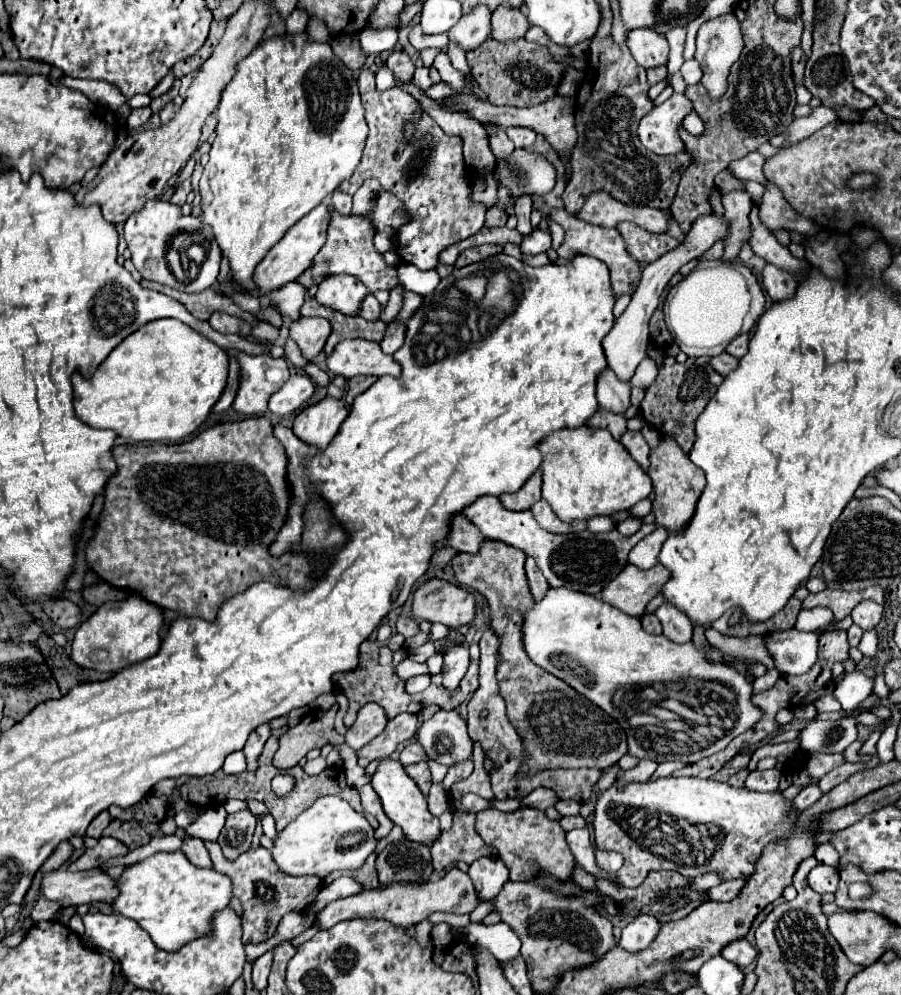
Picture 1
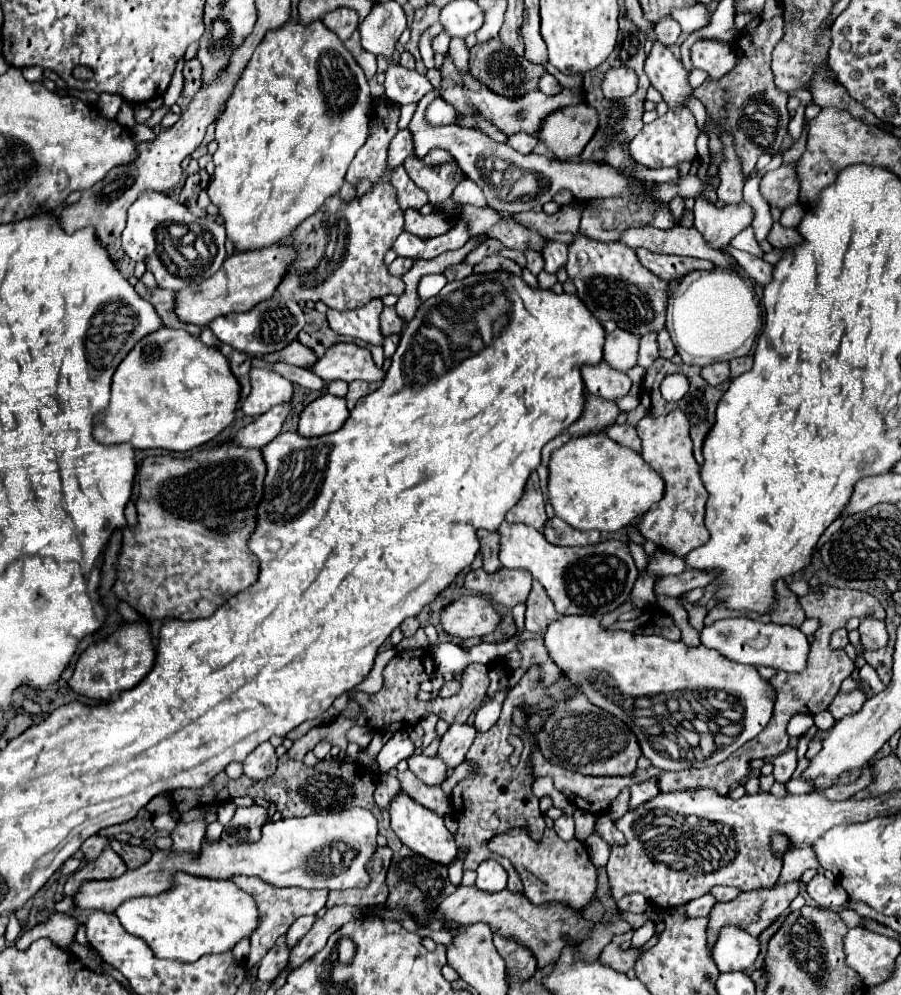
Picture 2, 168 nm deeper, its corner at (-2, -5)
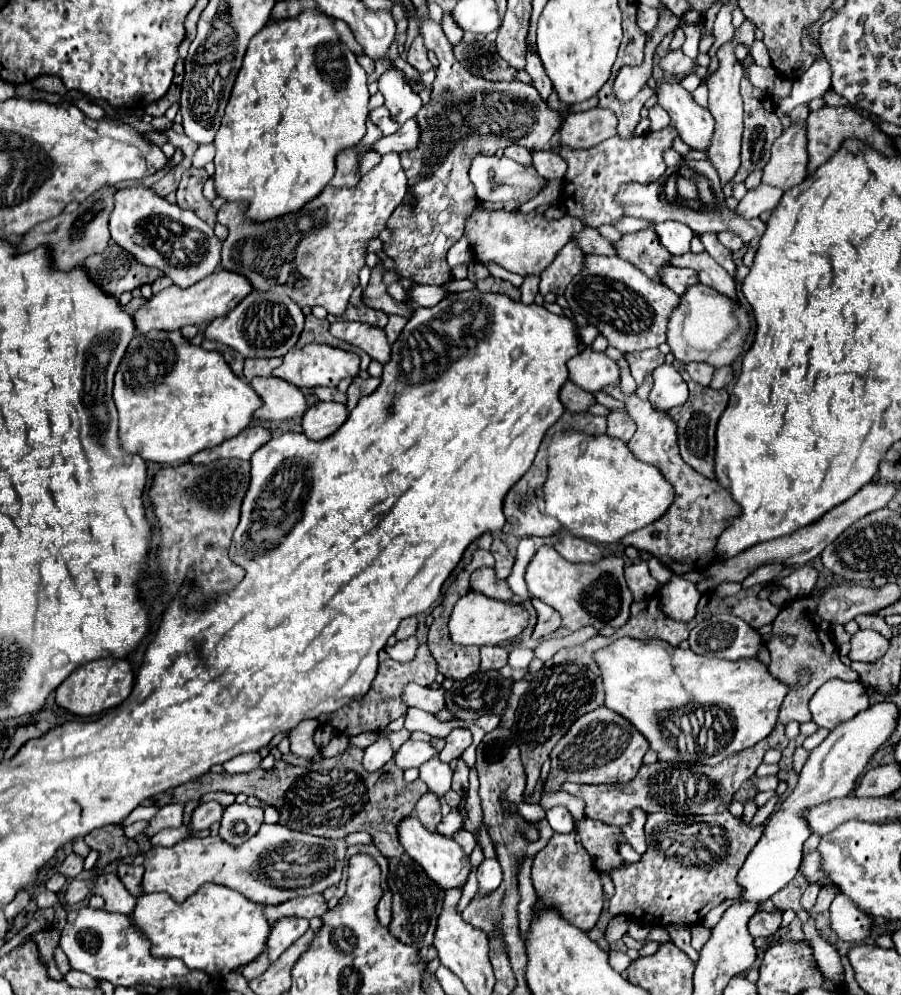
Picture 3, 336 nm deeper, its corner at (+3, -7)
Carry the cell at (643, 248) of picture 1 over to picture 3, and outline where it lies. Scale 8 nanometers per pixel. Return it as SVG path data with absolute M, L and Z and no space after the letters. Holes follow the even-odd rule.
M667 265L667 267L661 267L659 269L659 279L661 283L665 283L667 287L671 287L677 295L683 295L685 293L685 287L697 283L697 273L693 269L685 269L685 267L673 267L673 265Z

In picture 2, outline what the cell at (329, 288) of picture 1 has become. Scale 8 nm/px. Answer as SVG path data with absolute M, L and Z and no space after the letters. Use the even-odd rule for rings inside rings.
M372 299L362 309L354 311L334 311L328 309L330 329L338 335L346 335L352 339L362 339L372 345L382 345L384 337L380 333L380 313L384 305L380 299Z

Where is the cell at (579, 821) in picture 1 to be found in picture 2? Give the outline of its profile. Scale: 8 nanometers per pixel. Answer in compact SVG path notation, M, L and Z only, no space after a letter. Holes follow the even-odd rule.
M578 809L574 813L574 821L576 821L576 839L578 841L586 841L592 833L594 833L594 825L596 825L596 817L592 813L586 813L582 809Z

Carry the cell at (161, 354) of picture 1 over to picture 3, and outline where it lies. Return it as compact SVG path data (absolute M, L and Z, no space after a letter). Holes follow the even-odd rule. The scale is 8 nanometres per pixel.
M149 331L133 337L123 363L115 373L113 399L119 411L121 449L139 455L145 461L167 465L185 463L191 455L235 437L251 423L253 411L261 407L259 395L249 387L249 383L241 381L233 375L233 371L229 371L229 365L221 353L191 345L179 331Z

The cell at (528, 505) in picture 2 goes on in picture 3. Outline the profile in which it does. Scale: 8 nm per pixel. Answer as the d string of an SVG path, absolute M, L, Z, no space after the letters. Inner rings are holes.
M547 439L543 441L543 445L541 445L533 465L529 467L529 471L507 493L505 505L503 505L503 511L505 511L505 517L507 517L507 525L503 529L505 533L517 535L517 537L525 537L525 535L529 535L529 537L545 537L545 535L553 535L553 533L557 533L561 529L557 519L553 519L553 517L549 517L547 513L541 511L541 499L535 495L535 489L545 483L545 475L547 475L545 453L547 453Z

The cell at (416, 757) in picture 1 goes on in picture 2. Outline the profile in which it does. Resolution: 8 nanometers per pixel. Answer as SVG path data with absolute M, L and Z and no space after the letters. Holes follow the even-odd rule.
M414 755L408 759L408 767L414 775L418 775L426 785L442 785L446 779L448 767L440 757Z

